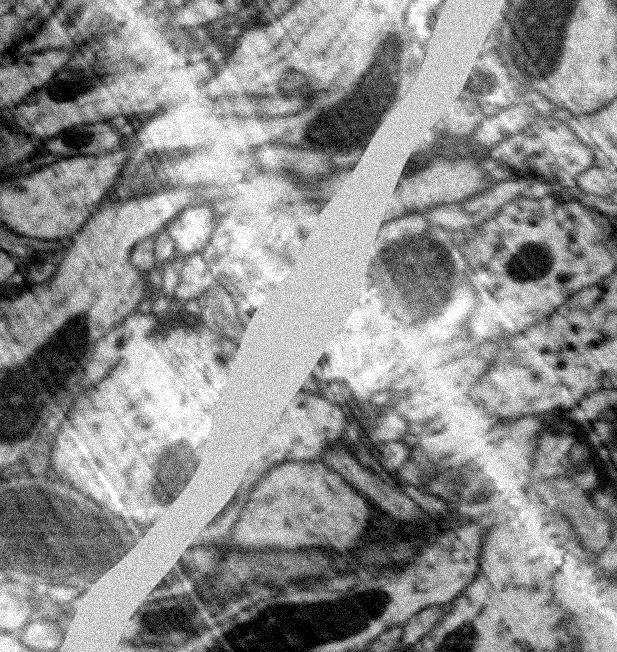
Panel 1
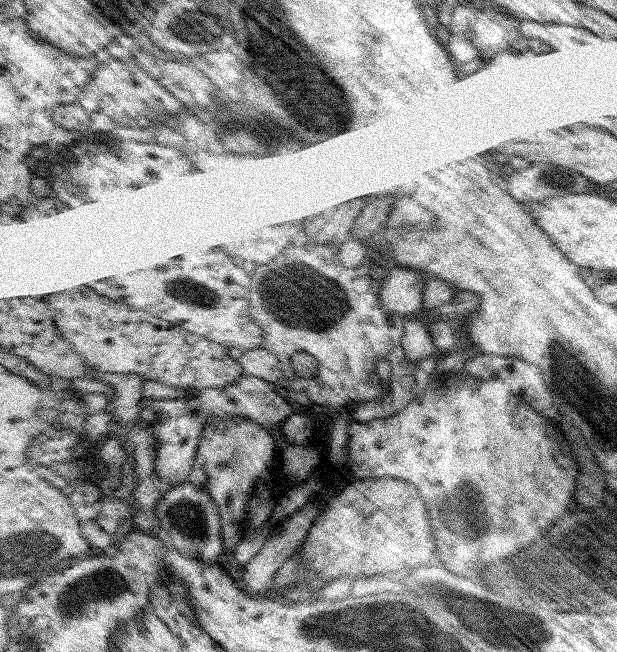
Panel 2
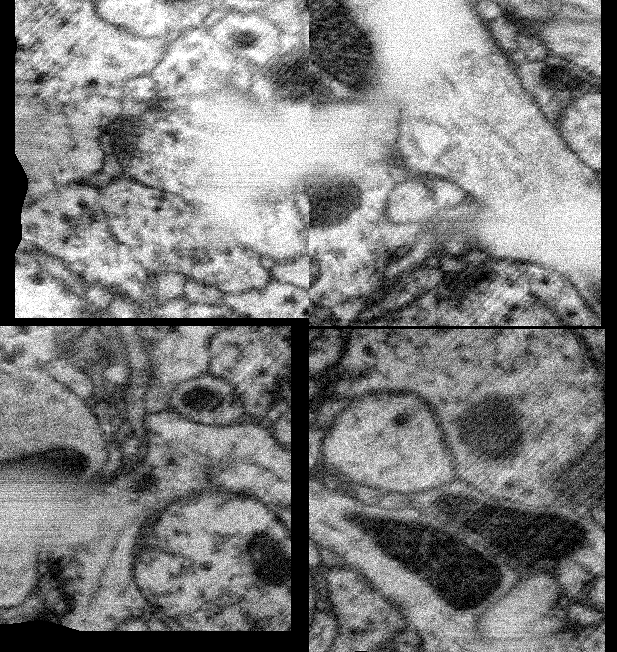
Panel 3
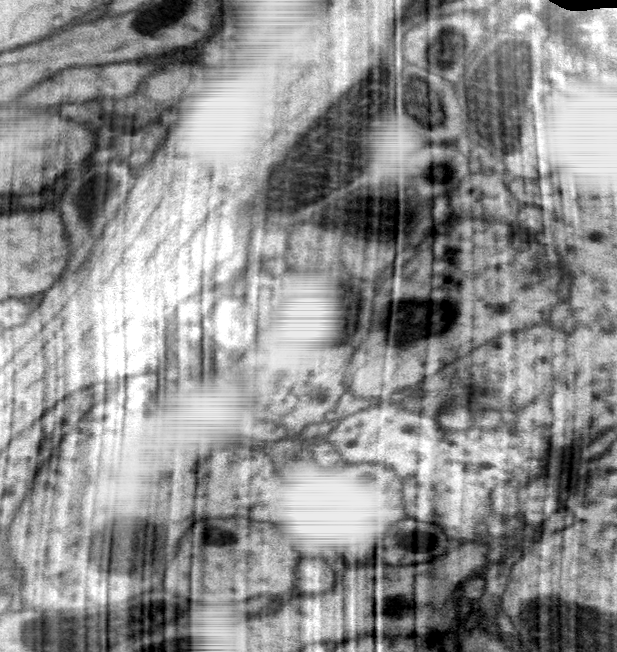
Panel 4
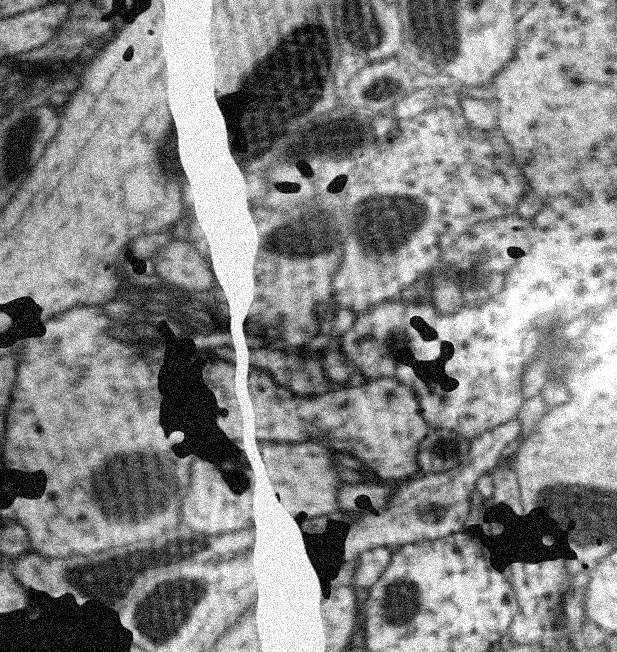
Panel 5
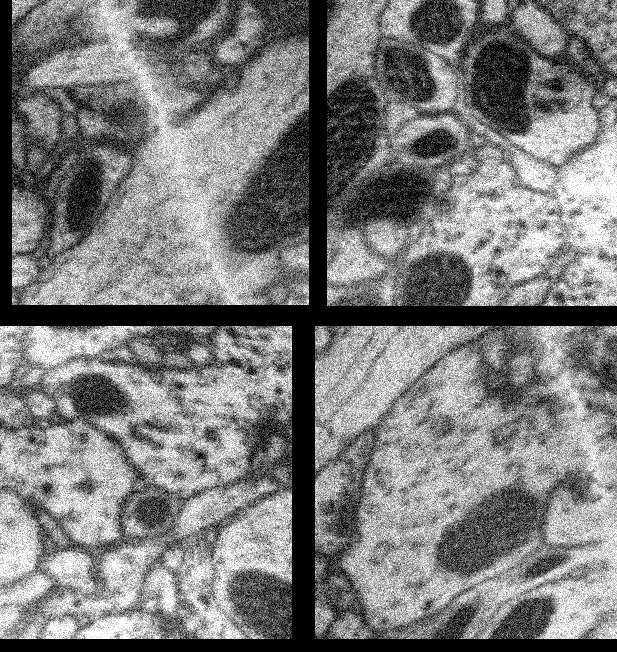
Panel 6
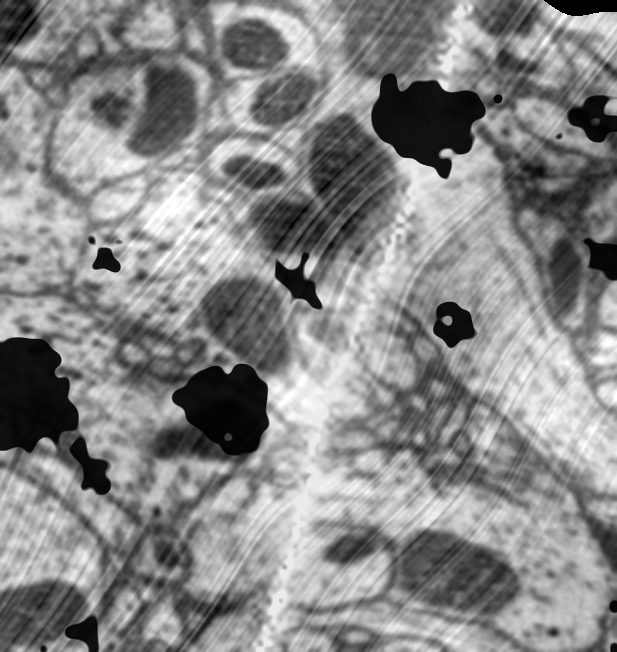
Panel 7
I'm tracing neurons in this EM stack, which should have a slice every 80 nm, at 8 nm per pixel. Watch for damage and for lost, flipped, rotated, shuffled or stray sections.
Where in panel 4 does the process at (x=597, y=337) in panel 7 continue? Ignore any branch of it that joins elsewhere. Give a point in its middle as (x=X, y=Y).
(x=10, y=313)

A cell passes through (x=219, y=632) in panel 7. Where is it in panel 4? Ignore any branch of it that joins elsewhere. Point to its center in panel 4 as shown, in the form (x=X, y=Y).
(x=312, y=576)

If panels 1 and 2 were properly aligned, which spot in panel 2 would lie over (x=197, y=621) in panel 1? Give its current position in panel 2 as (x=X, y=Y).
(x=469, y=623)

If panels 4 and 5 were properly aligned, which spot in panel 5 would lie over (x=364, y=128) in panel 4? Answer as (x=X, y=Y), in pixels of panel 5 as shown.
(x=312, y=64)

